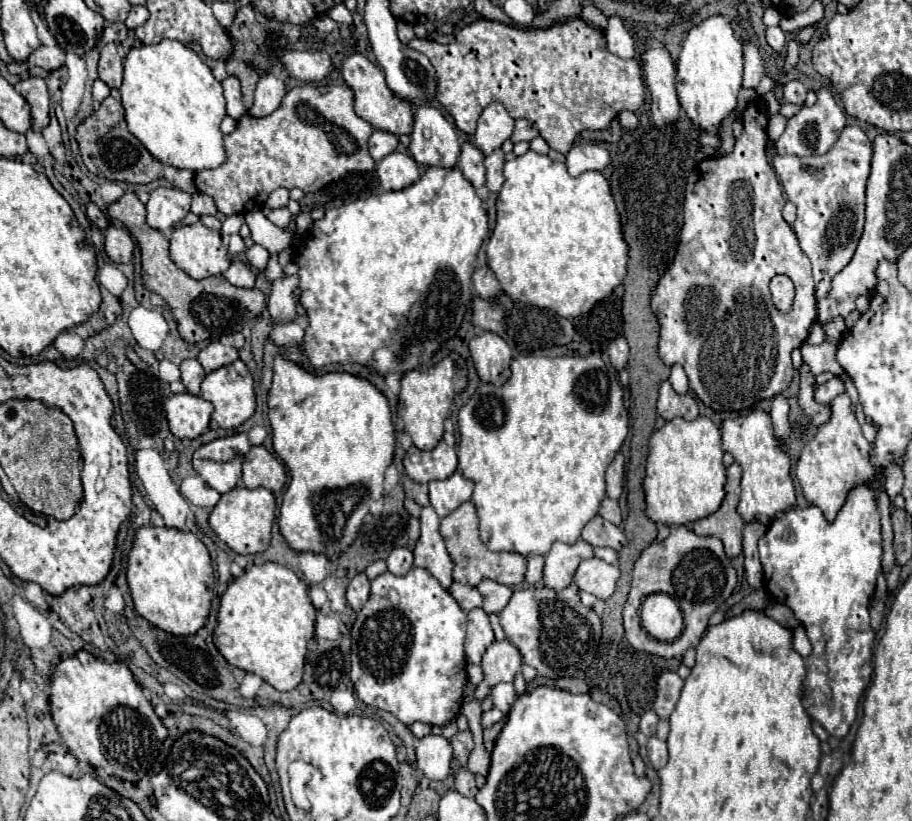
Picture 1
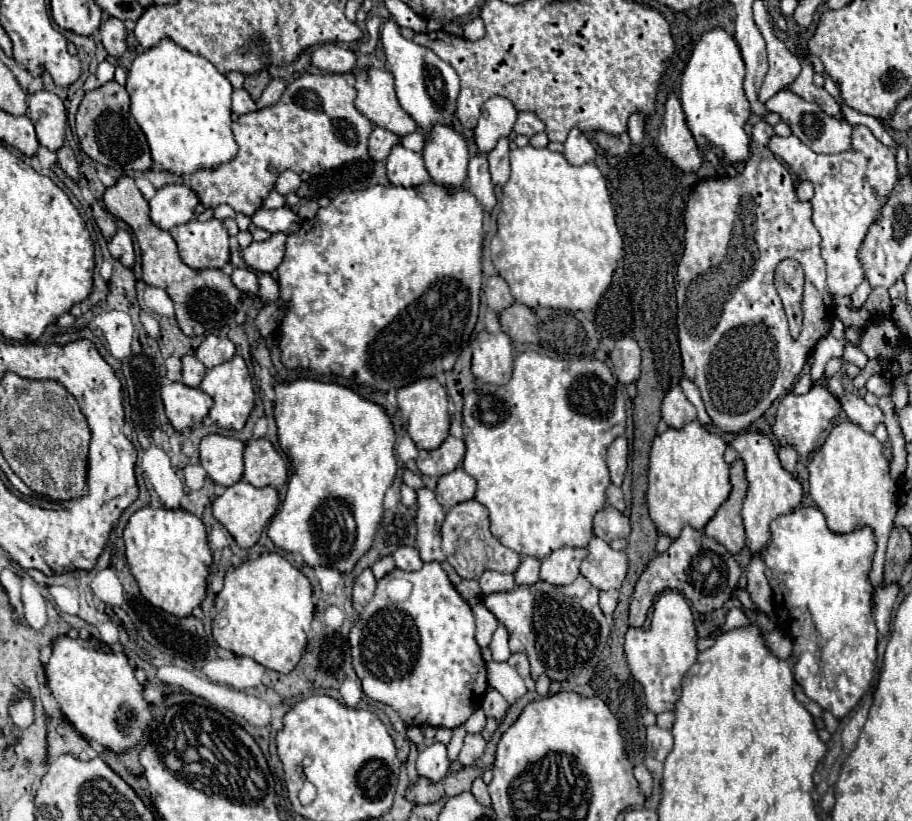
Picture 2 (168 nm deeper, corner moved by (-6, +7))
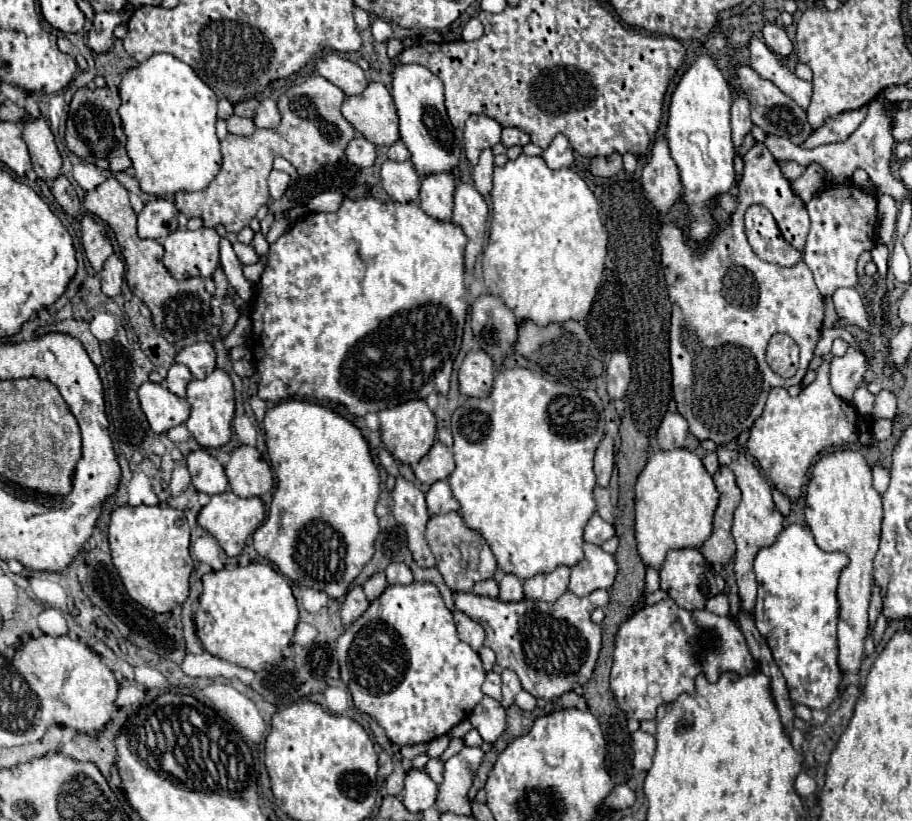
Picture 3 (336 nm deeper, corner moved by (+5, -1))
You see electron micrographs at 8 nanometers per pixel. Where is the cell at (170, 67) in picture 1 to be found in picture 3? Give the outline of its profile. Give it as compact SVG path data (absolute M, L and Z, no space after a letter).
M154 54L122 76L120 98L122 106L118 108L118 114L128 138L126 150L142 192L154 196L172 196L180 190L196 192L206 188L216 178L222 166L220 140L216 135L218 98L188 64L180 62L172 54Z

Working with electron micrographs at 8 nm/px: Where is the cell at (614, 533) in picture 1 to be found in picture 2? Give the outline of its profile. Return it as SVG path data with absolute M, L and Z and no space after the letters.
M605 506L603 510L599 510L595 514L593 534L605 542L613 542L615 538L627 538L629 536L629 518L625 514L621 514L619 510Z

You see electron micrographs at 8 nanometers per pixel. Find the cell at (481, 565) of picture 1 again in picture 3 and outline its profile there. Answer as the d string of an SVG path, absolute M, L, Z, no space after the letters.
M458 512L432 516L426 524L426 540L436 558L436 568L452 592L472 592L476 582L492 578L498 568L496 556L488 548L486 540L476 530L470 530Z

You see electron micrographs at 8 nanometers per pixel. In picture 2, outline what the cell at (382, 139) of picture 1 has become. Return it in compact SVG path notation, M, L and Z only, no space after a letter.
M375 126L373 132L371 132L371 136L369 136L369 156L373 160L385 160L389 156L391 148L397 142L399 142L399 138L393 132Z

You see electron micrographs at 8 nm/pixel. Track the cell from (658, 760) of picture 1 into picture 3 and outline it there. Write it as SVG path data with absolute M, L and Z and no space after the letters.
M642 730L632 734L634 740L634 768L648 770L652 766L652 758L656 752L656 738Z

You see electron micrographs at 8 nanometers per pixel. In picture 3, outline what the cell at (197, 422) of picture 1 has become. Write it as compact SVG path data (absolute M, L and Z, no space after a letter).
M142 384L142 388L138 390L138 398L148 424L156 434L166 434L170 428L184 424L192 410L188 400L174 396L164 384Z

